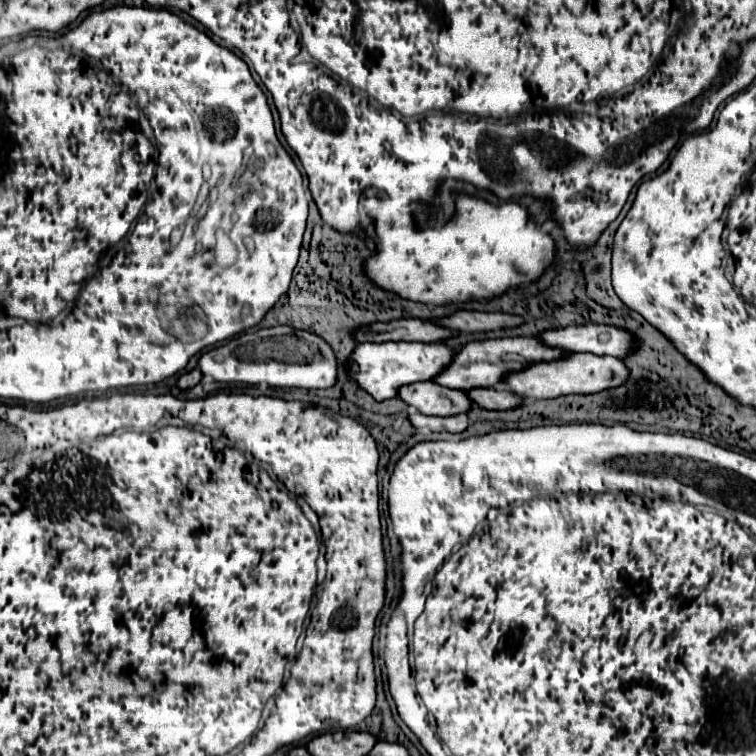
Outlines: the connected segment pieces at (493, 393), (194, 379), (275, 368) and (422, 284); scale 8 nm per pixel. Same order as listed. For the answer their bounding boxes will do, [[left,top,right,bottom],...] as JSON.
[[467,387,519,409],[177,369,201,389],[197,325,337,389],[365,195,553,305]]

